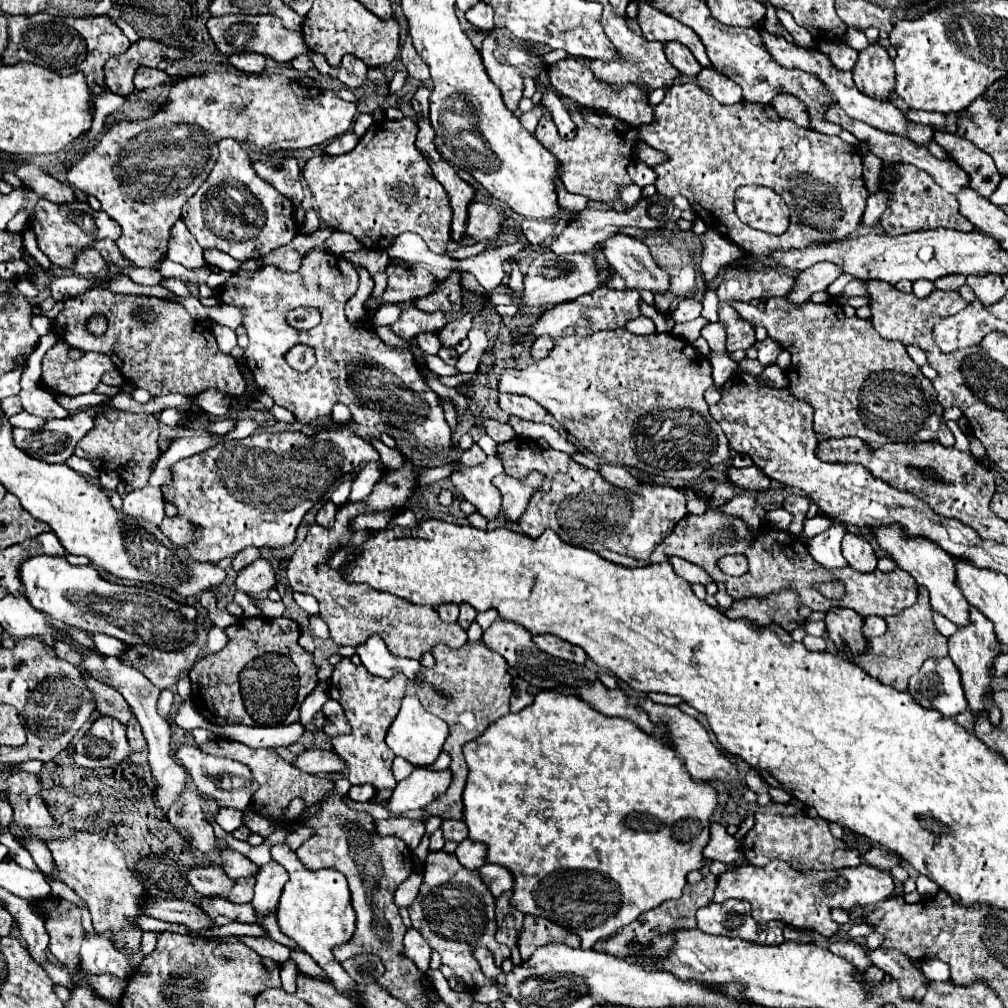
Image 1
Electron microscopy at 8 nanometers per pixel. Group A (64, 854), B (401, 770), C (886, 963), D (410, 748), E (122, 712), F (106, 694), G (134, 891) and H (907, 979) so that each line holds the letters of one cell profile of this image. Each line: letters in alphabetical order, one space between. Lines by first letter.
A G
B
C H
D
E F

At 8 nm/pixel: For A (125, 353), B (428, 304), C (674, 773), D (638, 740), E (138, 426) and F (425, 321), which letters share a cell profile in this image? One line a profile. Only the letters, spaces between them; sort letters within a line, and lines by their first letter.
A
B
C D
E
F

